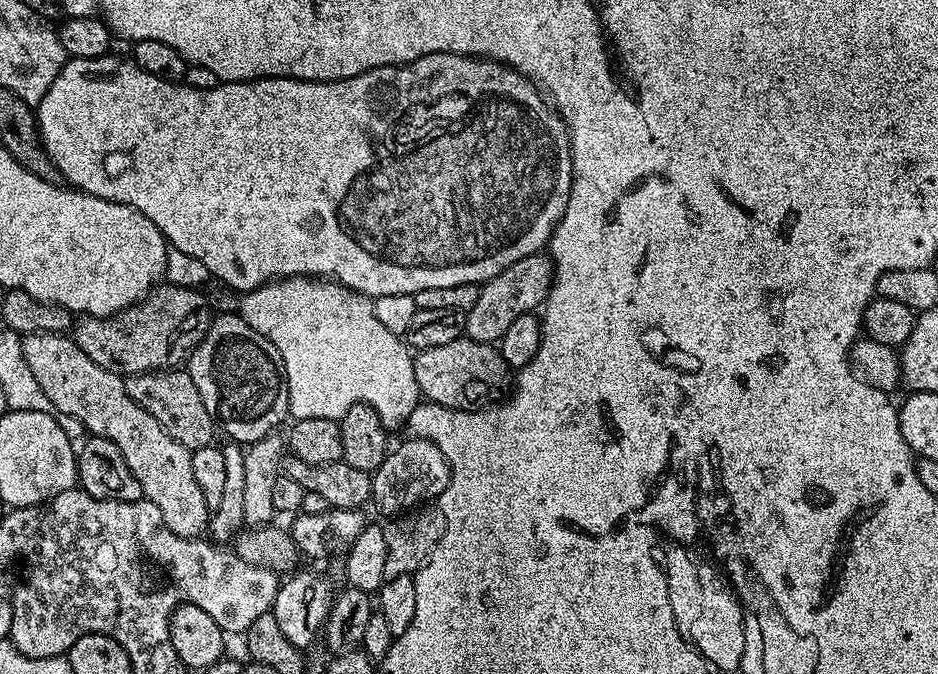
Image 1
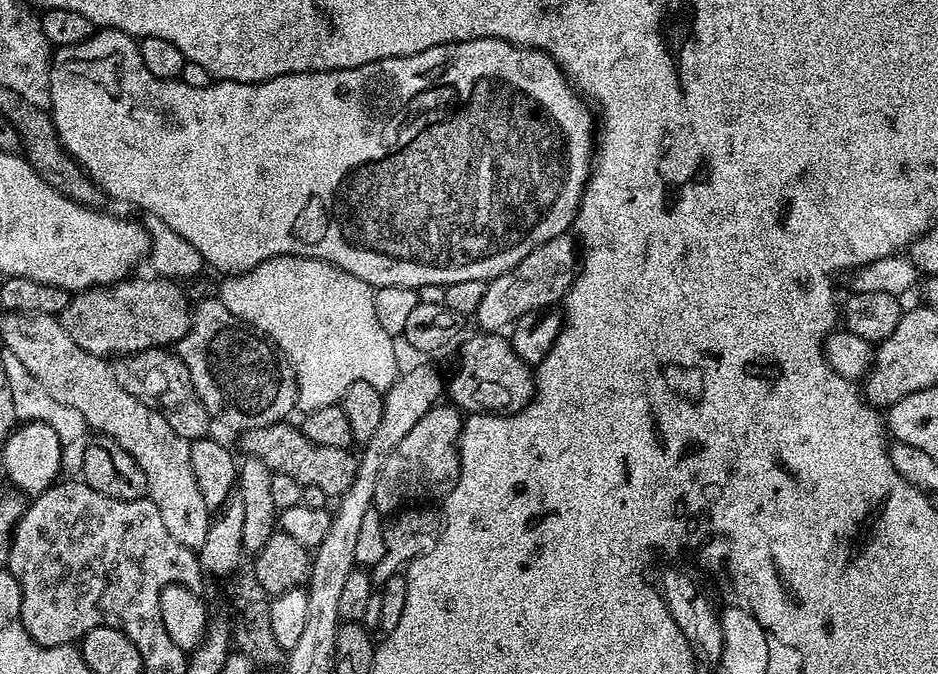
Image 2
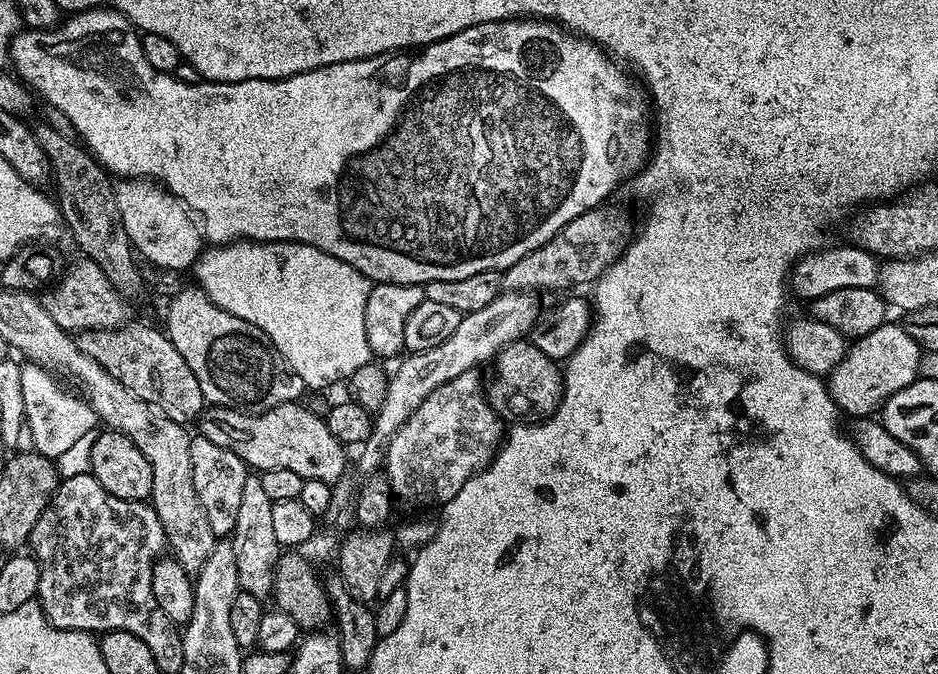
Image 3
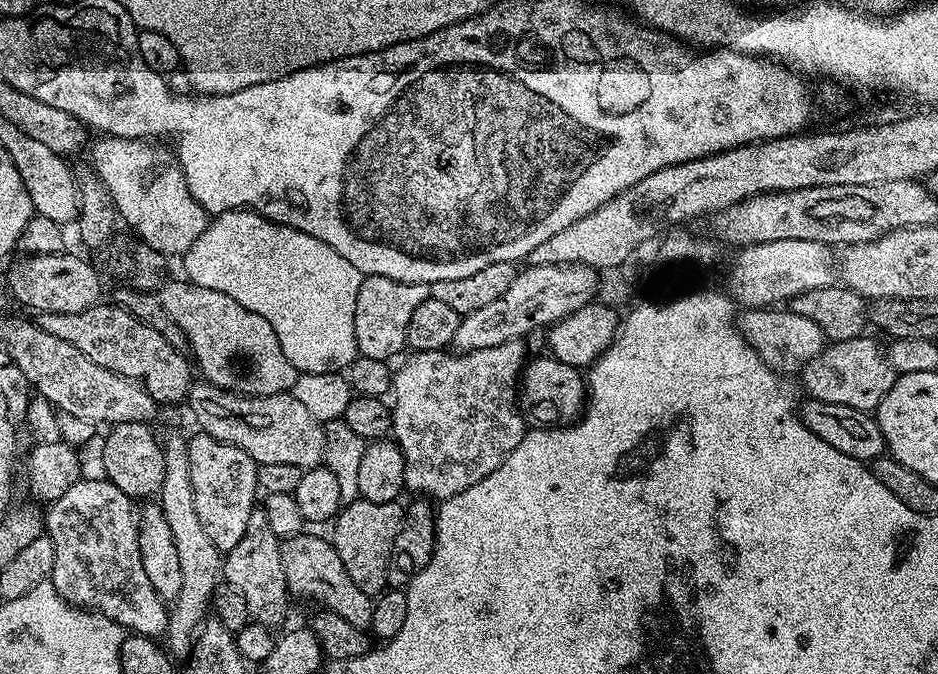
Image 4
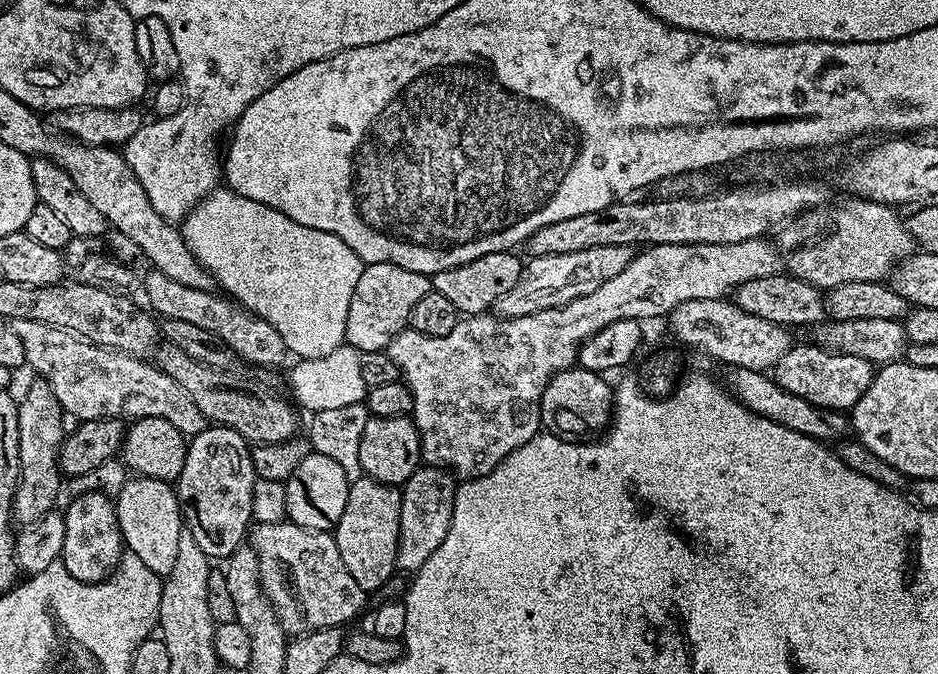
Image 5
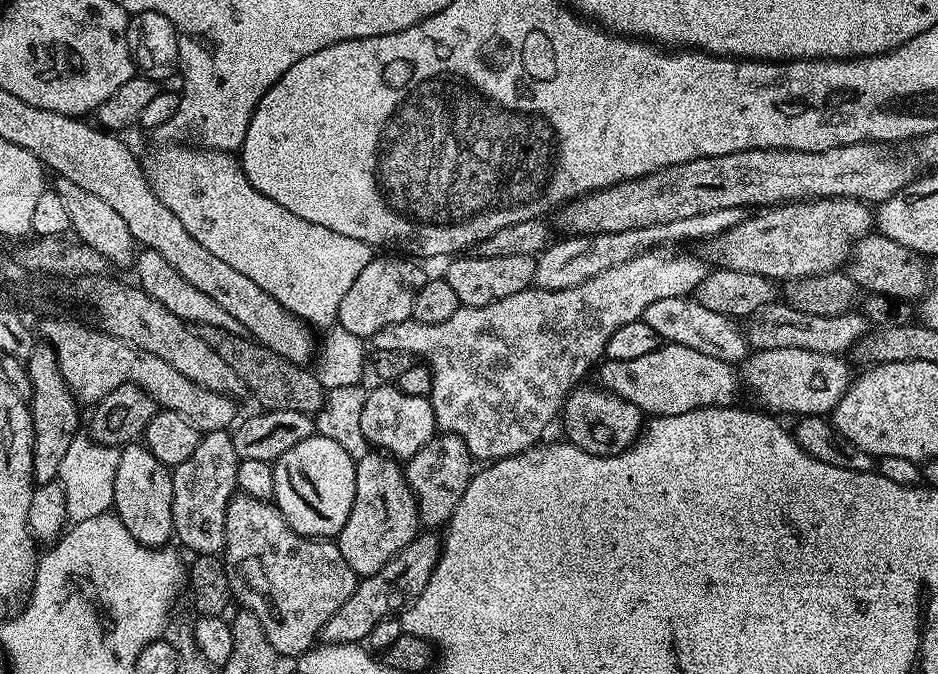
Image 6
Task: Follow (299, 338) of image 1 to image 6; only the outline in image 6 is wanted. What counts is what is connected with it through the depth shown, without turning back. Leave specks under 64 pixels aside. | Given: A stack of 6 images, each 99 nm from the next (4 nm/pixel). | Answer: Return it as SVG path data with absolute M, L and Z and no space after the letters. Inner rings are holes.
M186 146L183 148L185 149L174 154L158 155L156 161L152 164L152 172L150 168L150 183L152 189L156 192L156 197L172 211L174 218L178 218L178 222L182 222L182 226L186 226L189 234L197 242L202 242L202 246L206 246L206 250L210 250L210 254L222 258L222 262L235 264L244 272L248 273L248 277L250 277L255 285L264 288L266 294L270 294L270 298L274 298L285 310L290 314L294 314L297 318L304 321L305 324L316 330L319 330L319 328L321 330L327 330L335 325L338 306L342 302L346 290L350 290L350 286L354 286L354 278L358 278L358 274L362 274L362 270L366 270L366 266L374 258L373 245L367 244L366 242L358 242L358 238L346 238L346 234L334 234L334 230L326 230L326 226L318 226L314 222L306 222L306 218L298 218L298 214L290 214L290 210L278 206L278 202L266 198L266 194L262 194L258 190L254 190L254 186L250 186L250 182L242 170L239 159L233 153L217 152L199 146ZM259 260L276 260L276 288L272 285L270 277L261 276L256 270L252 269L252 264L258 263Z

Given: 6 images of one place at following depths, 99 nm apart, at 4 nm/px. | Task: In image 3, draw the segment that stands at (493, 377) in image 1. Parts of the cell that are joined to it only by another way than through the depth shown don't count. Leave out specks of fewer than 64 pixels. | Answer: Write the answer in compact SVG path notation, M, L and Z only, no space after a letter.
M525 338L510 342L495 356L494 366L496 366L496 377L489 383L486 388L488 403L496 412L497 416L504 418L509 412L515 419L520 422L539 422L547 420L549 416L556 413L556 408L560 404L561 398L564 397L564 377L562 368L555 360L551 360L538 346L532 344L531 339Z

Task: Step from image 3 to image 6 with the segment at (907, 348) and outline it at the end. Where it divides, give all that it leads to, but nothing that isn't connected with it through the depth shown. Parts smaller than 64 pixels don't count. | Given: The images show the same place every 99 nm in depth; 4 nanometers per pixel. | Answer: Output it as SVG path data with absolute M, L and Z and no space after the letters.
M762 348L753 351L739 365L738 373L743 387L752 391L761 409L772 414L793 412L793 417L799 418L831 413L854 379L851 370L849 361L843 355L818 354L801 348Z

